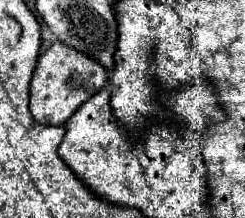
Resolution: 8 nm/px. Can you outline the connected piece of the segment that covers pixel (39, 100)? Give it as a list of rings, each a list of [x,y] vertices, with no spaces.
[[[56,42],[38,58],[30,82],[30,112],[40,124],[62,126],[90,96],[94,96],[106,84],[106,80],[108,72],[98,62],[62,42]]]

